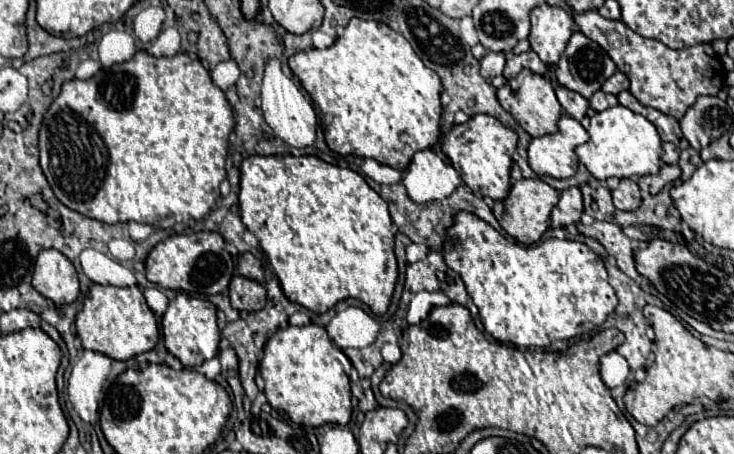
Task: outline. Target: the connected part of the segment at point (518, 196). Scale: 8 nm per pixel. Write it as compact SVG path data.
M518 179L512 183L508 197L504 201L496 201L492 211L498 219L498 223L502 225L502 229L510 237L514 237L518 243L532 245L532 243L540 241L542 233L548 229L550 211L556 203L558 203L558 191L554 187L550 187L548 183L544 183L542 179Z

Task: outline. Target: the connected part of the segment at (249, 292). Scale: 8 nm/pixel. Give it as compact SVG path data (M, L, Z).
M236 275L230 281L230 289L238 289L238 293L242 297L240 309L246 309L246 311L264 309L264 305L266 305L266 289L258 281Z

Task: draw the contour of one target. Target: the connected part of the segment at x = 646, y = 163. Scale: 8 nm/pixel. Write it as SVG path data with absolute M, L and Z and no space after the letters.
M616 105L612 109L600 111L592 117L592 123L588 127L590 141L576 147L576 155L580 163L586 165L586 169L596 179L608 179L608 177L632 177L632 175L650 175L660 171L660 153L662 153L662 141L656 131L656 127L642 115L630 111L624 105Z

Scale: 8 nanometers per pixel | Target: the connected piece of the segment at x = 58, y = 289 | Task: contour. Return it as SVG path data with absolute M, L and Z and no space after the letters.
M56 249L40 251L32 275L34 289L56 305L74 303L80 287L74 265Z

